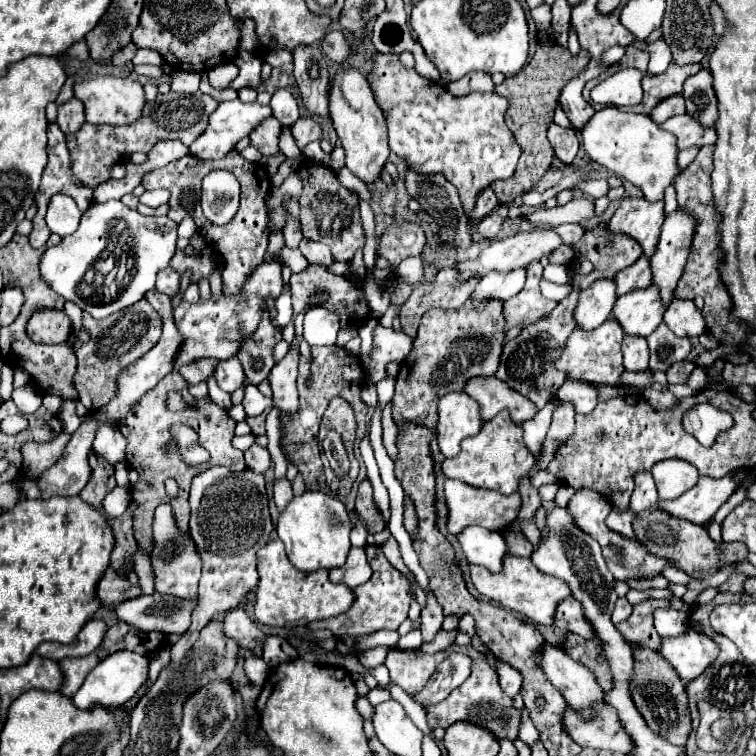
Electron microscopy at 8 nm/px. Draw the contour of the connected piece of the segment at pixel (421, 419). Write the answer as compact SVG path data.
M488 301L488 303L466 303L460 309L454 311L430 311L422 317L418 335L414 339L412 353L400 363L400 373L396 377L396 391L392 397L392 415L398 425L404 423L416 423L422 427L436 427L438 421L438 401L446 393L452 391L462 391L464 383L470 377L490 377L496 373L498 363L500 363L500 353L502 353L502 343L504 343L504 315L502 315L502 301Z

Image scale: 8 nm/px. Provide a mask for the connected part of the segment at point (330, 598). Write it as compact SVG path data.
M280 539L266 543L258 555L258 575L260 583L256 589L256 603L254 603L254 617L262 625L270 627L304 627L316 619L328 619L344 613L352 601L352 589L346 585L336 585L328 579L324 569L314 573L298 571L286 557L284 543Z

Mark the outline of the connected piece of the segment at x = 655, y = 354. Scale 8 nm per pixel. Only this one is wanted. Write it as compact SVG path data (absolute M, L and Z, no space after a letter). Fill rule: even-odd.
M660 323L652 335L648 335L650 345L650 369L666 371L670 365L684 361L692 349L690 339L676 337L666 323Z

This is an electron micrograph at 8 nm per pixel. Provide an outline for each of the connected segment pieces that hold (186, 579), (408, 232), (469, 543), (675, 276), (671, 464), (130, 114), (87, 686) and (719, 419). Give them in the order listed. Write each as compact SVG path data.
M160 505L154 517L154 551L152 551L152 569L156 575L156 591L162 595L174 595L178 599L196 599L196 589L200 581L202 561L196 551L196 545L184 537L176 523L170 505Z
M394 223L386 229L380 241L380 257L388 259L390 265L398 265L402 259L420 255L426 243L426 235L416 223Z
M468 527L458 533L458 541L466 559L474 565L482 565L494 573L502 569L502 557L506 553L506 541L500 533L492 533L480 527Z
M686 211L666 215L656 253L650 259L652 285L660 289L660 299L668 307L674 299L676 283L684 271L696 221Z
M668 459L660 461L652 467L652 475L660 493L660 499L676 499L688 489L696 485L696 479L700 477L696 473L696 467L688 461L680 459Z
M92 77L82 79L74 85L74 97L82 101L86 111L86 121L94 125L130 125L134 123L144 107L144 91L138 81L132 77Z
M132 651L112 653L104 661L100 661L100 665L96 665L92 669L92 673L88 673L84 685L76 691L76 695L72 695L72 703L80 709L90 709L90 707L96 707L96 705L106 707L106 709L120 707L136 695L140 685L146 681L146 675L148 675L146 657L132 653Z
M696 405L694 409L690 409L684 415L682 425L704 447L712 447L716 437L720 433L724 433L726 429L730 429L734 425L734 421L732 421L732 415L728 411L716 409L712 405Z

